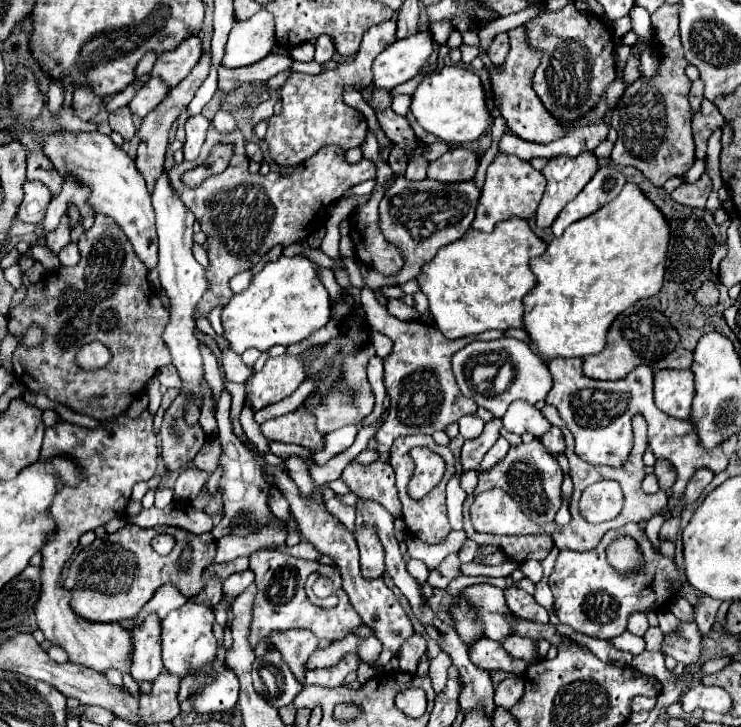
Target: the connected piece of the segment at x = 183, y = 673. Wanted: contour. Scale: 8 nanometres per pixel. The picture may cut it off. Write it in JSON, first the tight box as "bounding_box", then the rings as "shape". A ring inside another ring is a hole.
{"bounding_box":[162,602,216,678],"shape":[[[186,602],[162,620],[162,662],[164,672],[186,678],[190,672],[200,672],[216,658],[216,638],[212,634],[214,612],[204,604]]]}

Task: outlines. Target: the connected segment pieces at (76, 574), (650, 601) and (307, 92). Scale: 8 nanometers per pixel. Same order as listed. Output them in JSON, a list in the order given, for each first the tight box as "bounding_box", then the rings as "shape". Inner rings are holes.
[{"bounding_box":[62,524,216,622],"shape":[[[126,524],[114,534],[104,532],[90,546],[76,552],[68,570],[64,572],[62,586],[72,592],[70,598],[72,610],[88,622],[132,620],[142,610],[142,606],[152,598],[156,588],[162,584],[168,582],[174,584],[186,598],[196,596],[202,590],[202,580],[200,580],[202,570],[214,562],[214,554],[216,554],[216,540],[212,538],[210,532],[194,536],[174,526],[140,528],[134,524]],[[162,532],[172,534],[176,538],[176,546],[168,556],[158,556],[150,546],[150,540]],[[186,544],[192,546],[194,558],[186,570],[180,570],[178,556]]]},{"bounding_box":[550,523,678,640],"shape":[[[628,523],[619,529],[620,535],[630,535],[638,542],[638,550],[642,556],[642,568],[632,572],[616,572],[606,558],[606,544],[600,544],[588,552],[570,552],[564,550],[556,558],[554,572],[550,576],[550,590],[554,594],[554,614],[558,616],[560,624],[570,626],[574,632],[610,640],[620,636],[626,630],[628,616],[632,612],[644,612],[646,606],[668,606],[670,590],[668,582],[678,580],[678,568],[672,560],[656,554],[652,550],[650,540],[638,524]],[[654,590],[660,590],[660,598]]]},{"bounding_box":[264,20,396,168],"shape":[[[390,20],[368,28],[360,44],[360,52],[352,60],[344,62],[338,70],[326,70],[318,76],[292,72],[284,82],[284,86],[280,88],[282,110],[280,114],[274,114],[268,122],[268,132],[264,140],[268,144],[270,160],[278,166],[296,168],[304,164],[304,160],[312,158],[322,146],[334,144],[340,146],[342,150],[362,146],[368,134],[368,122],[358,110],[344,104],[342,86],[354,86],[356,90],[368,88],[372,84],[372,60],[394,40],[396,28],[394,20]]]}]

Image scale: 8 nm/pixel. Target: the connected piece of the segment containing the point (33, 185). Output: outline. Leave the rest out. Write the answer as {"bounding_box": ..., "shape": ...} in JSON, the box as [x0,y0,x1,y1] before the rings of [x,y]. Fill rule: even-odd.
{"bounding_box":[16,180,50,224],"shape":[[[26,180],[24,182],[24,200],[16,212],[16,218],[22,222],[38,224],[44,218],[44,210],[50,202],[50,192],[44,184],[38,180]]]}

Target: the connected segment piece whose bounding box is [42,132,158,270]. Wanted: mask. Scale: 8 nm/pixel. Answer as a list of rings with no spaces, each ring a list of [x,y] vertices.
[[[100,132],[78,134],[78,136],[48,134],[42,136],[42,146],[58,172],[68,172],[78,182],[92,188],[90,204],[96,208],[96,212],[116,220],[116,224],[124,230],[124,234],[132,242],[140,260],[148,264],[148,270],[152,270],[158,264],[154,208],[150,204],[150,192],[144,184],[144,176],[140,176],[136,162],[120,146],[116,146],[110,136],[104,136]]]

